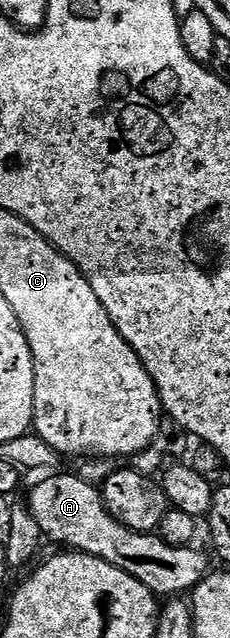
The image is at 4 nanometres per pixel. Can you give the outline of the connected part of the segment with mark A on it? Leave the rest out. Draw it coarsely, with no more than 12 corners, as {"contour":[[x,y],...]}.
{"contour":[[56,474],[26,504],[43,537],[184,596],[208,558],[132,531],[103,493]]}

